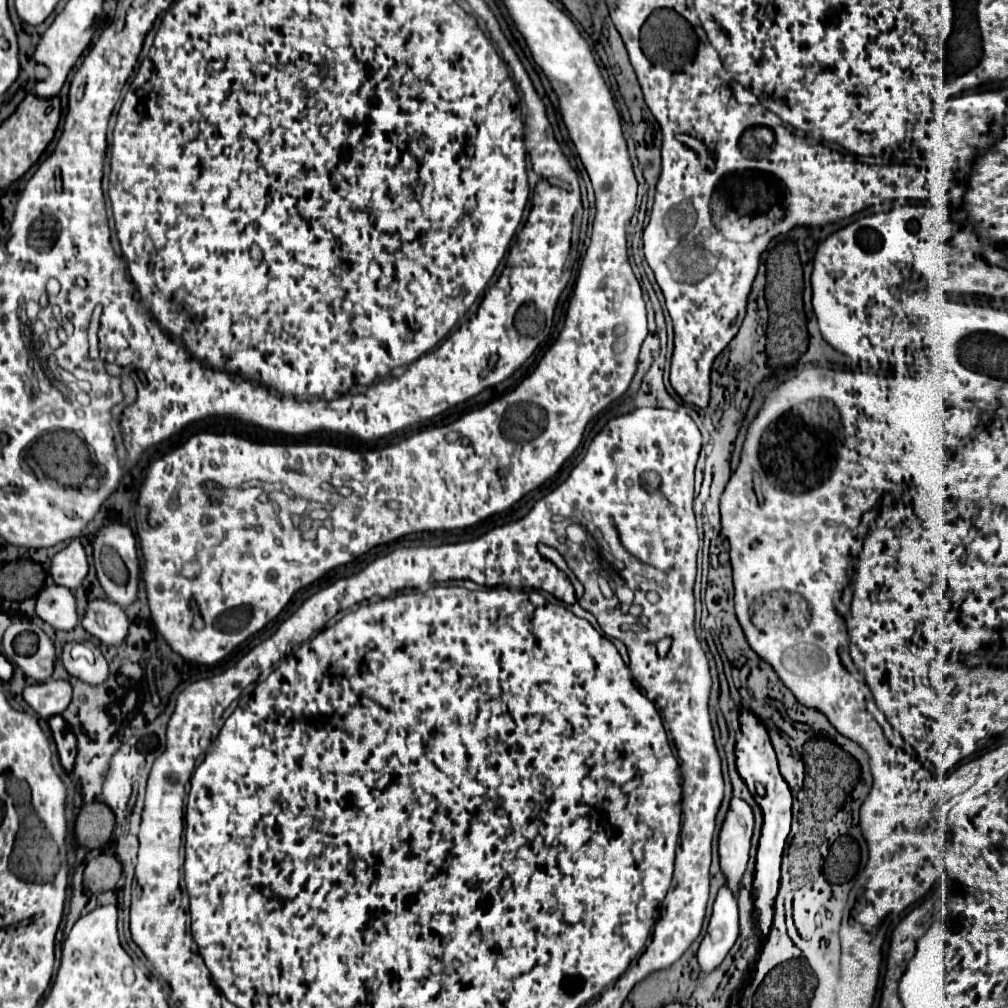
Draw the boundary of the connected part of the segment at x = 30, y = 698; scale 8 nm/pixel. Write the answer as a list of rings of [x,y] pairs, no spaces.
[[[48,679],[44,683],[34,683],[24,689],[24,701],[42,717],[50,719],[54,715],[60,715],[72,699],[72,687],[68,681],[56,681]]]

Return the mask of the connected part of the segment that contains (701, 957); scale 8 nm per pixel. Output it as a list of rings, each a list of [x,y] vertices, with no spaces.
[[[724,885],[714,901],[706,935],[698,947],[698,963],[702,971],[714,971],[738,939],[738,907],[734,893]]]

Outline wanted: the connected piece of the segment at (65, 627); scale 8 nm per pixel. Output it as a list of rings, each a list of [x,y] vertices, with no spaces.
[[[46,585],[36,597],[36,615],[60,631],[70,631],[78,623],[72,591],[60,585]]]

